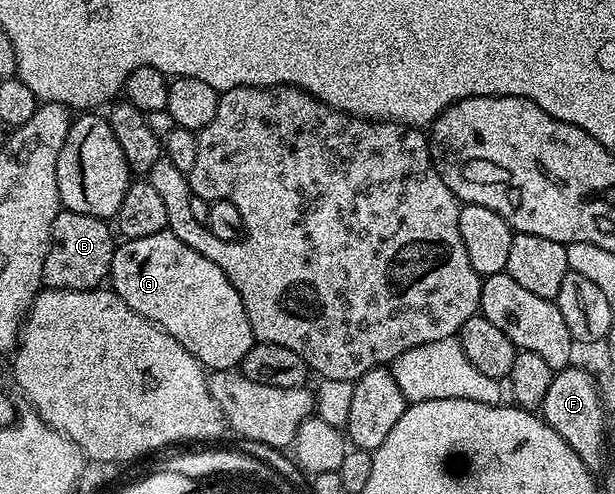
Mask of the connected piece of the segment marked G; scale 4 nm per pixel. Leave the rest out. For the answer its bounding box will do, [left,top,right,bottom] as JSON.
[109,230,257,372]

